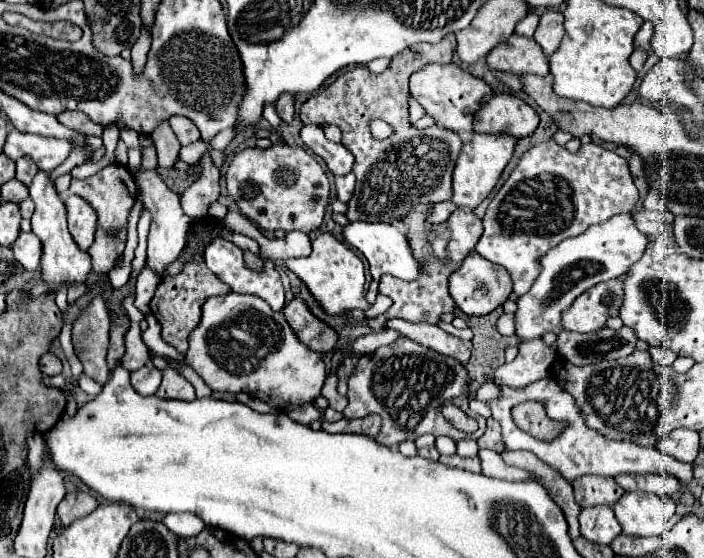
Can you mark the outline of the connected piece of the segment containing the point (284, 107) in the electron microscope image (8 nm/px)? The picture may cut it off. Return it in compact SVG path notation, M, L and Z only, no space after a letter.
M283 94L283 96L277 100L275 108L277 108L279 118L281 118L285 124L291 124L291 122L293 122L295 110L293 110L293 100L289 100L289 94Z

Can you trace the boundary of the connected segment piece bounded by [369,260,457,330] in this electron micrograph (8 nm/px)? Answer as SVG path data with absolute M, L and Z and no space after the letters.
M433 260L431 264L427 264L425 272L413 282L403 282L403 280L393 278L393 276L381 276L379 292L387 294L393 300L393 306L383 316L369 320L369 326L373 330L381 330L383 324L387 320L393 320L393 318L401 318L401 320L407 320L407 322L437 324L439 316L443 312L453 312L453 306L455 306L455 302L453 302L453 298L449 296L449 290L447 290L447 278L455 268L457 268L457 264L451 264L449 260L445 260L445 264L441 264L439 260Z

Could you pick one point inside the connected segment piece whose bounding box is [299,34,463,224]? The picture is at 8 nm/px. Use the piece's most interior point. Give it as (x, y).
(411, 168)

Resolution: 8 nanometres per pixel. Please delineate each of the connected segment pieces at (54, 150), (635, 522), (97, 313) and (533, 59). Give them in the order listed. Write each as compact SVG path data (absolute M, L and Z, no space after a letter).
M11 130L5 142L5 154L11 160L17 160L21 156L31 156L39 170L53 172L59 164L63 164L73 150L73 142L69 140L57 140L57 138L45 138L37 134L23 134L17 130Z
M625 492L613 512L627 536L663 536L675 522L675 502L645 492Z
M95 298L73 326L73 348L83 364L83 372L103 384L107 380L107 342L109 342L109 312L101 298Z
M513 34L507 42L493 48L485 60L487 66L497 72L509 72L515 76L525 74L537 74L541 78L549 76L547 58L533 38Z

